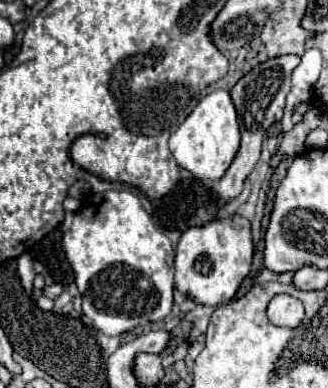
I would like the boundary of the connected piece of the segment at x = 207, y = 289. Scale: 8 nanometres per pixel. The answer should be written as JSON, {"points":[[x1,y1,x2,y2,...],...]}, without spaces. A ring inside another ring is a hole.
{"points":[[240,215,222,219,222,221,216,219,204,227,190,227,182,233,176,247,176,289,182,295,202,305,212,305,212,307,226,305,236,295,242,279,250,273,252,257,254,257,254,243,252,243,252,233,250,233,250,221]]}

